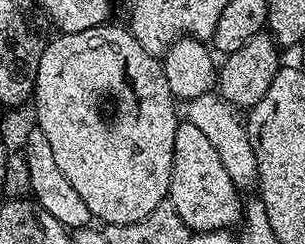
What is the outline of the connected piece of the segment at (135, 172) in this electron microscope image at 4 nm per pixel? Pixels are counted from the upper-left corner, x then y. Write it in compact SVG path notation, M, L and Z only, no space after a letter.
M104 25L93 29L81 29L81 33L69 33L68 35L56 34L56 39L46 44L41 53L41 61L37 65L37 77L35 78L35 93L33 104L35 103L35 119L38 130L49 137L49 146L53 149L53 157L57 160L57 165L61 173L65 173L65 181L77 189L81 201L89 205L89 213L96 220L100 219L100 224L109 223L136 223L157 205L168 198L171 189L171 170L173 169L173 137L177 133L181 119L177 114L177 100L169 89L169 81L163 72L163 64L156 56L149 54L130 33L126 26L111 27Z

